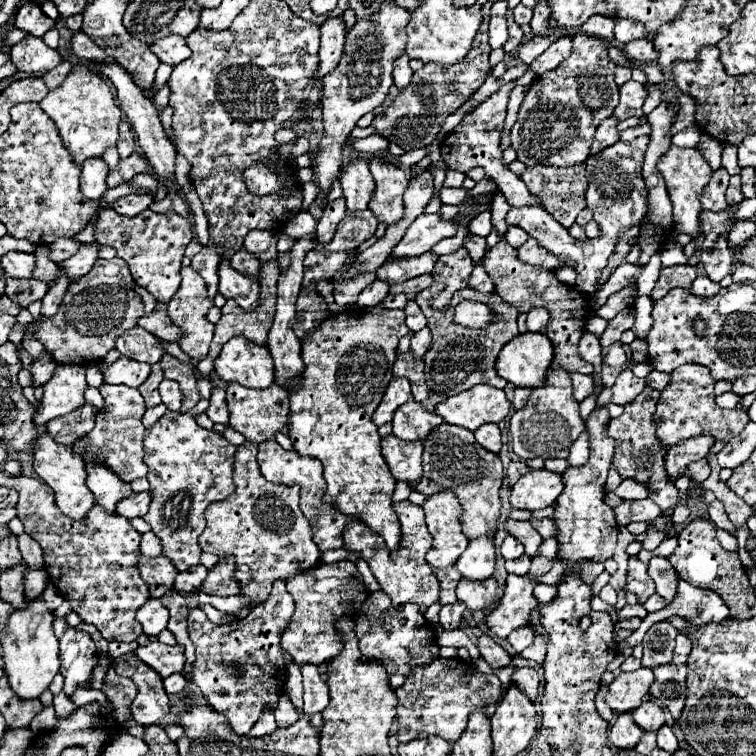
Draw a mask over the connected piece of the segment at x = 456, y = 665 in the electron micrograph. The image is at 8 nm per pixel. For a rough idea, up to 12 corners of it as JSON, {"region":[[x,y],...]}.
{"region":[[461,659],[419,665],[395,689],[397,739],[457,741],[495,705],[497,675]]}

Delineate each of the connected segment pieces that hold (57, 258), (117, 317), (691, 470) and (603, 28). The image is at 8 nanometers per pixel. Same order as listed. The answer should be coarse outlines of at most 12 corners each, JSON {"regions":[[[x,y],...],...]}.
{"regions":[[[59,239],[49,245],[49,259],[61,263],[79,251],[75,239]],[[97,259],[35,331],[57,363],[87,365],[135,327],[123,259]],[[699,459],[687,467],[695,483],[709,477],[707,459]],[[591,15],[581,31],[613,41],[613,19]]]}

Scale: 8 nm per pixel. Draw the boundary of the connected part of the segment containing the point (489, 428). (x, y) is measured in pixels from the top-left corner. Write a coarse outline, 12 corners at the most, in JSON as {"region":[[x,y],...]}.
{"region":[[495,423],[481,425],[475,441],[491,453],[501,449],[501,431]]}

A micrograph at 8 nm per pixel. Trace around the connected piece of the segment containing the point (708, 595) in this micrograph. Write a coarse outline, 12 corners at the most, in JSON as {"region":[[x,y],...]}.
{"region":[[679,581],[675,601],[649,613],[625,640],[641,644],[651,623],[671,615],[701,627],[729,617],[723,599],[711,589]]}

